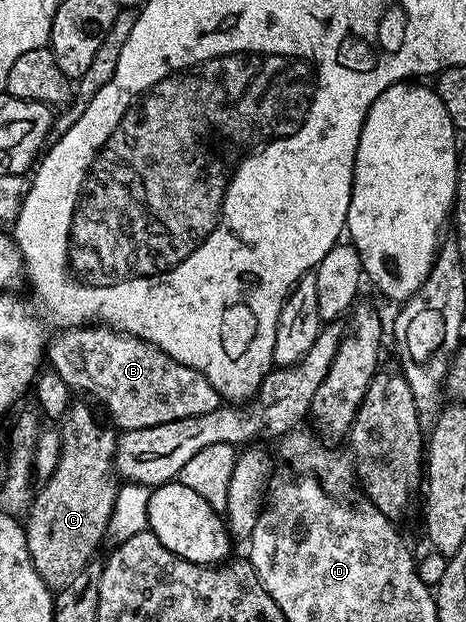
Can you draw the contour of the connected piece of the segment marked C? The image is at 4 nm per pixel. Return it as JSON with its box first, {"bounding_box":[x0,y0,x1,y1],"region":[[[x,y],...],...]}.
{"bounding_box":[24,404,118,591],"region":[[[70,404],[58,429],[60,458],[48,482],[41,489],[39,486],[33,496],[24,525],[27,550],[34,569],[53,591],[66,587],[74,576],[80,574],[95,558],[99,545],[106,541],[118,488],[114,464],[117,434],[111,428],[100,429],[90,406]]]}

